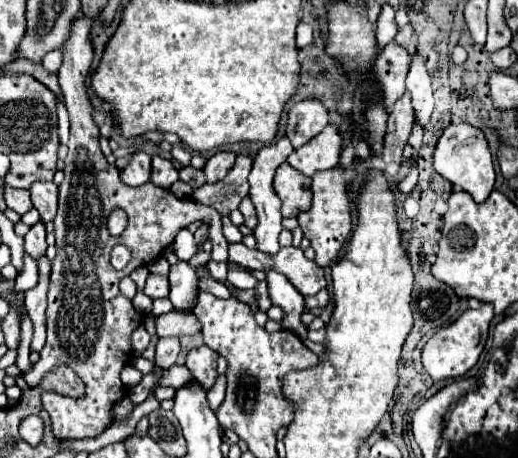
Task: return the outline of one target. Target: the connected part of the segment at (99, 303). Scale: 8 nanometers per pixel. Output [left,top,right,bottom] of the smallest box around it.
[23,16,229,440]

